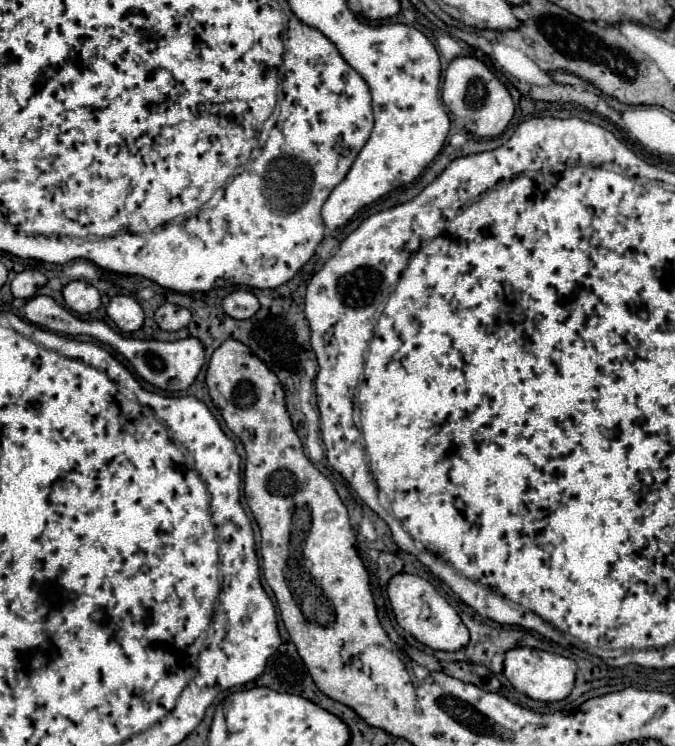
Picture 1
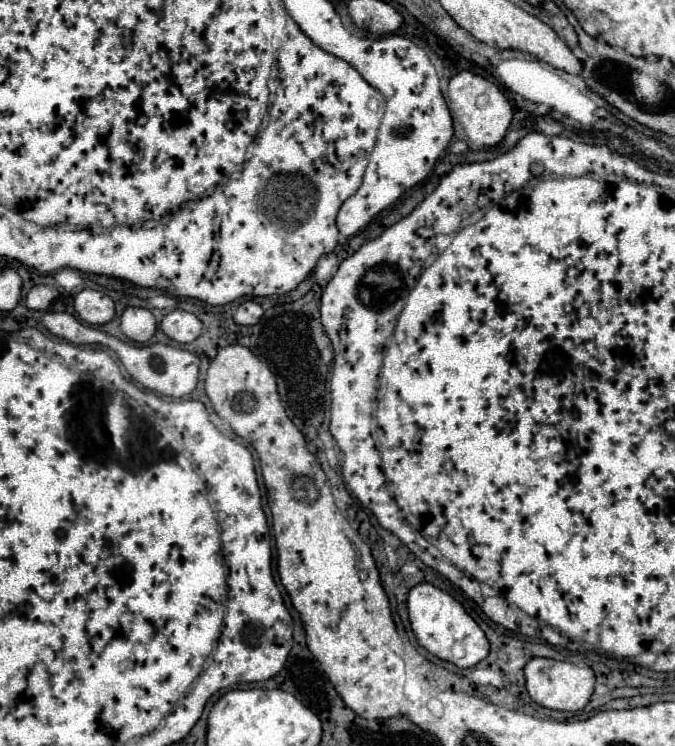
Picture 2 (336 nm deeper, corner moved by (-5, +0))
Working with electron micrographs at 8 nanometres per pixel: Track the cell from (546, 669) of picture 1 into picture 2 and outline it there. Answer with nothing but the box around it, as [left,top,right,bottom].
[525,659,595,711]

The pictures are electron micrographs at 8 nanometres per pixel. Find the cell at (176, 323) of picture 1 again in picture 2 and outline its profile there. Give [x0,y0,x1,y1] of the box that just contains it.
[161,309,203,343]

